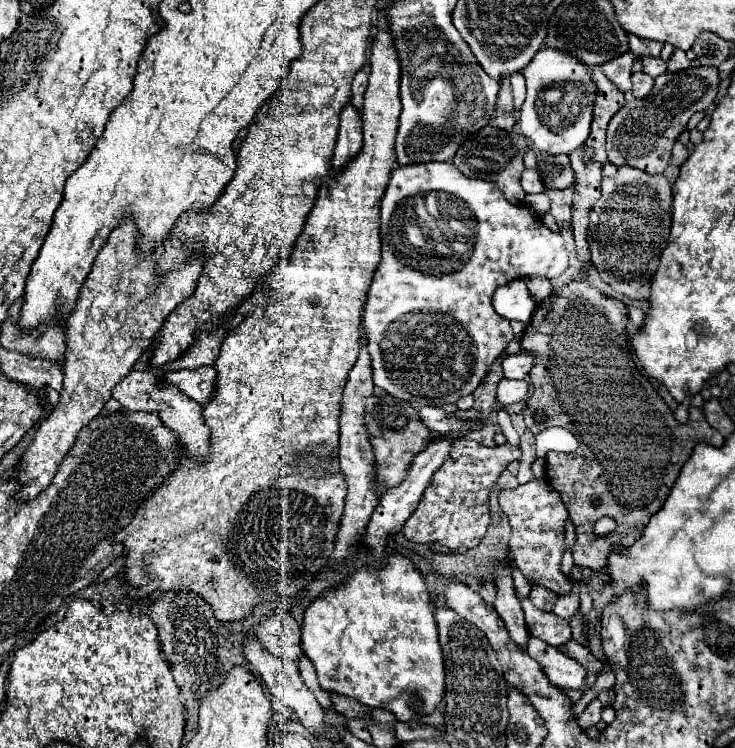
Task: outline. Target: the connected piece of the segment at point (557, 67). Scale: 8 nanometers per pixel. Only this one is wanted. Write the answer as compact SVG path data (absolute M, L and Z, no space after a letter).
M543 48L523 70L527 82L527 98L519 112L521 134L539 150L549 154L571 154L587 138L593 120L593 104L597 86L589 66L561 50Z

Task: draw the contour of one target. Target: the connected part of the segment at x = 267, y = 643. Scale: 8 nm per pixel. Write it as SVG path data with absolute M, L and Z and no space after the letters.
M267 614L267 618L261 620L257 628L257 638L263 644L263 650L267 650L271 656L287 658L297 662L303 654L301 650L301 628L293 620L291 614Z

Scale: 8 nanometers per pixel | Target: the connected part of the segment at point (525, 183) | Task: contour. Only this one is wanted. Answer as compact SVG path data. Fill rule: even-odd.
M523 170L523 174L521 174L521 188L523 188L527 194L545 192L545 186L543 186L537 170Z

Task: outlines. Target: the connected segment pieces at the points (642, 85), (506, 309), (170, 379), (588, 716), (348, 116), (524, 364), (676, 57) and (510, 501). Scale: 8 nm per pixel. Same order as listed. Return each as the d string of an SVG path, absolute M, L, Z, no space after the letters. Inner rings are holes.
M635 72L633 76L631 76L631 82L633 82L633 96L635 98L643 98L643 96L647 96L649 92L651 92L651 88L653 88L653 78L651 76L647 76L645 72Z
M513 280L495 290L493 308L499 316L507 320L519 320L523 324L529 324L535 312L535 302L531 300L525 282Z
M199 366L193 370L169 370L157 376L161 384L179 388L185 396L199 402L201 406L207 404L209 398L213 396L215 378L217 378L217 372L213 366Z
M593 700L589 702L589 706L585 708L585 712L577 718L579 726L581 728L589 728L589 726L595 726L599 720L601 720L601 710L603 710L603 704L599 700Z
M349 102L341 110L339 118L339 136L335 144L335 154L333 154L333 172L339 172L359 150L361 150L361 132L363 132L363 122L359 110Z
M519 352L517 356L507 356L503 358L503 376L509 378L509 380L523 380L531 366L533 366L533 356L531 354L525 354L525 352Z
M675 50L675 52L673 52L673 56L671 56L671 60L667 62L667 70L669 70L669 72L687 70L689 66L691 66L691 62L689 62L689 58L685 56L685 52L683 52L683 50Z
M533 480L513 490L499 492L499 508L505 512L511 524L511 538L509 546L515 556L515 566L523 572L523 576L543 586L559 596L571 594L573 582L561 572L561 558L565 552L565 522L569 518L567 508L561 502L561 496L555 488L549 486L547 480Z

